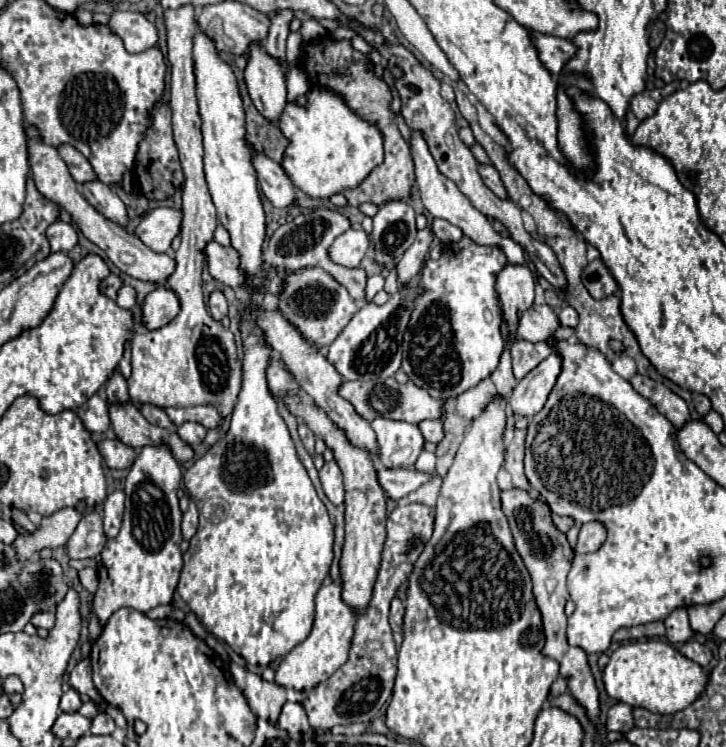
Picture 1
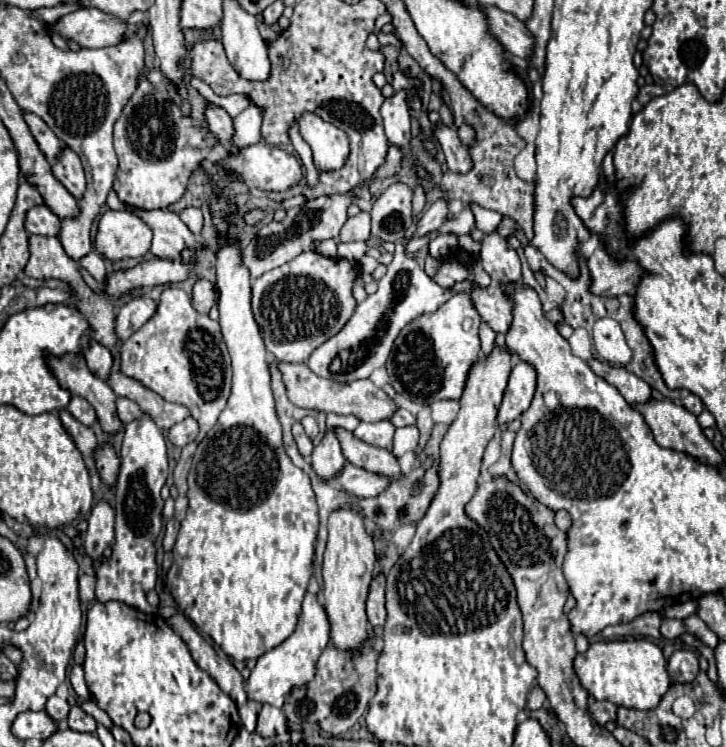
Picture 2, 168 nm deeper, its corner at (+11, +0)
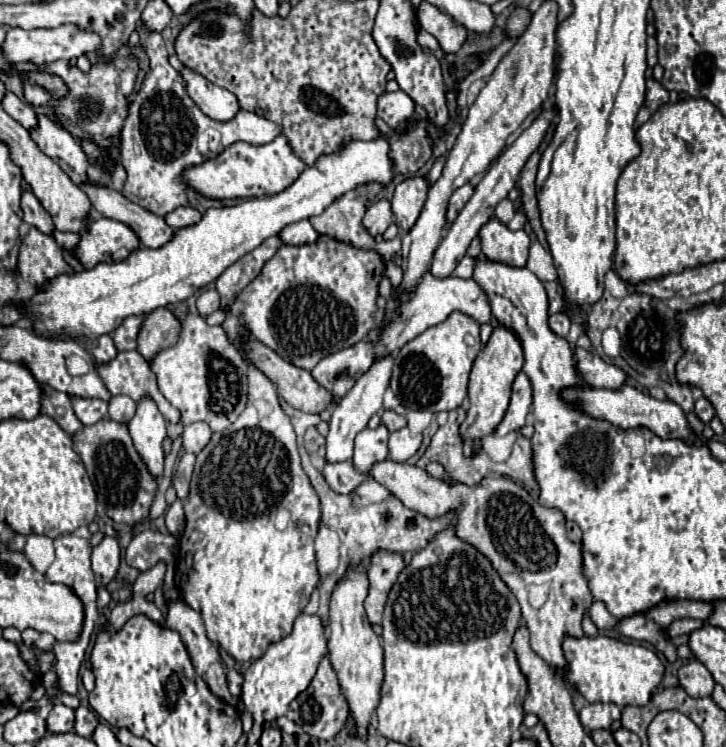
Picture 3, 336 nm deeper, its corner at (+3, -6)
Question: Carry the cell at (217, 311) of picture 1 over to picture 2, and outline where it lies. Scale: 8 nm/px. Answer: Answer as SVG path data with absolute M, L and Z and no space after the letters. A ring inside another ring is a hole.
M198 279L194 283L194 289L192 289L192 305L198 313L208 313L210 307L216 303L218 299L218 291L214 287L214 283L206 281L206 279Z

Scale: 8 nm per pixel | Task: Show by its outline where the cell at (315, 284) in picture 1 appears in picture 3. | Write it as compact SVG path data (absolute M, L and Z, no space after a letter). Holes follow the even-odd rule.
M320 235L314 245L282 245L280 251L264 265L262 273L236 297L230 313L244 319L250 333L284 361L310 371L320 359L364 339L376 325L374 311L382 273L384 261L374 251L360 251L352 245Z

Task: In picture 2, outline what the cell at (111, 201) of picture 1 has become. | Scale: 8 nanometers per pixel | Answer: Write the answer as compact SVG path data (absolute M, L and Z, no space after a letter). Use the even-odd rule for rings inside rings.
M68 145L62 147L60 157L56 157L54 165L52 165L52 173L54 177L76 197L80 199L84 189L86 189L86 179L84 179L84 169L80 163L80 157L68 149Z

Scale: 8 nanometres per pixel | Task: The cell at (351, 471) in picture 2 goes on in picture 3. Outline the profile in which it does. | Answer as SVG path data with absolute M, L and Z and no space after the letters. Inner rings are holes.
M344 461L344 463L326 463L324 477L326 477L326 483L336 493L344 493L344 495L354 493L366 481L366 475L360 473L350 461Z

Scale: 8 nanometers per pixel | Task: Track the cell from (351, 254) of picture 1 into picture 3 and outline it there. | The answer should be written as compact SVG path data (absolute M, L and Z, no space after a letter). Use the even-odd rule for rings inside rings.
M380 199L376 203L372 203L368 209L366 209L366 215L364 215L364 229L376 237L376 235L382 235L390 223L392 223L392 209L390 209L390 203L386 199Z

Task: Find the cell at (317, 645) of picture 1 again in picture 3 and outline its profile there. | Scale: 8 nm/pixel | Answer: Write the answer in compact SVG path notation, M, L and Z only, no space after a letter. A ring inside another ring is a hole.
M302 613L294 623L292 633L280 643L272 643L272 647L268 647L268 651L260 659L252 661L250 669L244 675L242 701L252 711L254 721L272 723L278 717L284 717L288 713L288 705L312 683L316 667L326 655L328 639L320 617Z

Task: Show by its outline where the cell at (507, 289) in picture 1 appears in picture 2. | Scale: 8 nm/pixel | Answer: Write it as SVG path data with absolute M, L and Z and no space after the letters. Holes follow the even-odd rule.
M498 231L484 235L482 249L480 249L482 265L486 273L500 283L520 281L520 259L518 253L508 245L506 237L500 237Z

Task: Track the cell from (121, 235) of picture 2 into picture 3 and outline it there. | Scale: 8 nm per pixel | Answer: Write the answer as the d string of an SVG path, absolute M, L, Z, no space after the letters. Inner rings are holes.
M98 217L92 221L90 229L82 233L76 257L86 269L92 269L100 263L118 263L128 259L138 245L138 235L126 223Z

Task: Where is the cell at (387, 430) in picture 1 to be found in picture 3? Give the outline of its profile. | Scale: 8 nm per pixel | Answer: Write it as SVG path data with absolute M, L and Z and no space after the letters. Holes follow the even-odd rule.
M380 423L378 429L364 429L358 433L356 437L356 445L354 445L354 467L362 473L368 473L372 463L382 461L388 457L388 439L390 439L390 431L384 427L384 423Z

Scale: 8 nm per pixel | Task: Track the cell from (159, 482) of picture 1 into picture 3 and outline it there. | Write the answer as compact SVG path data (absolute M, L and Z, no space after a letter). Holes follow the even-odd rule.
M142 399L138 403L134 419L128 423L130 437L136 451L140 453L144 465L154 479L164 473L164 439L166 439L166 419L160 415L152 399Z

